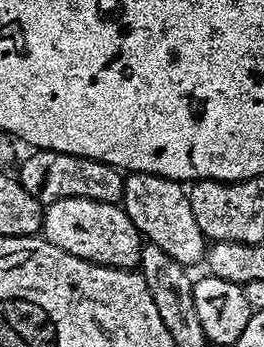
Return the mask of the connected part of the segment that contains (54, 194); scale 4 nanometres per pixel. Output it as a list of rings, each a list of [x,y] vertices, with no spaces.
[[[32,150],[18,164],[17,178],[21,189],[29,193],[38,203],[44,205],[68,199],[69,197],[81,197],[89,201],[101,201],[102,203],[122,204],[124,172],[118,167],[109,165],[105,161],[97,161],[89,157],[81,157],[73,153],[61,153],[60,151]]]

